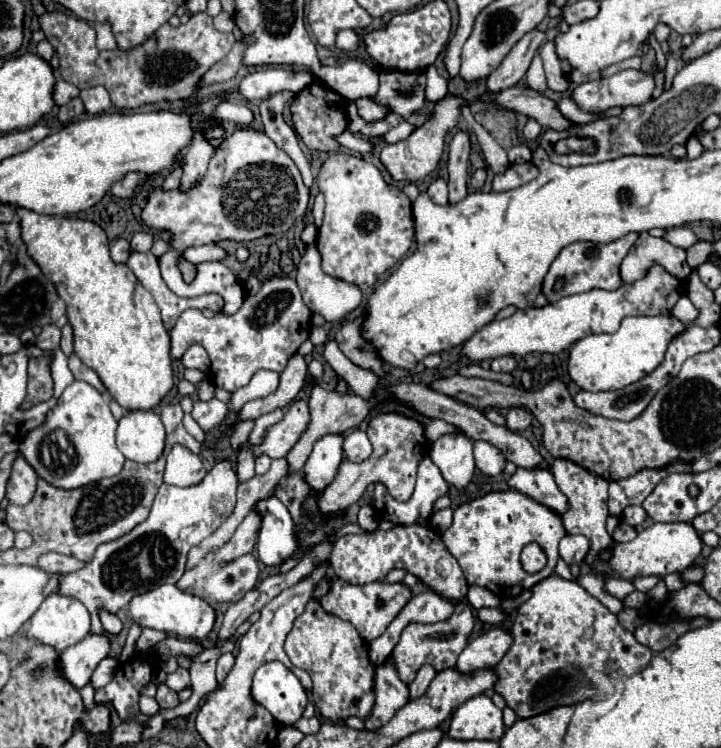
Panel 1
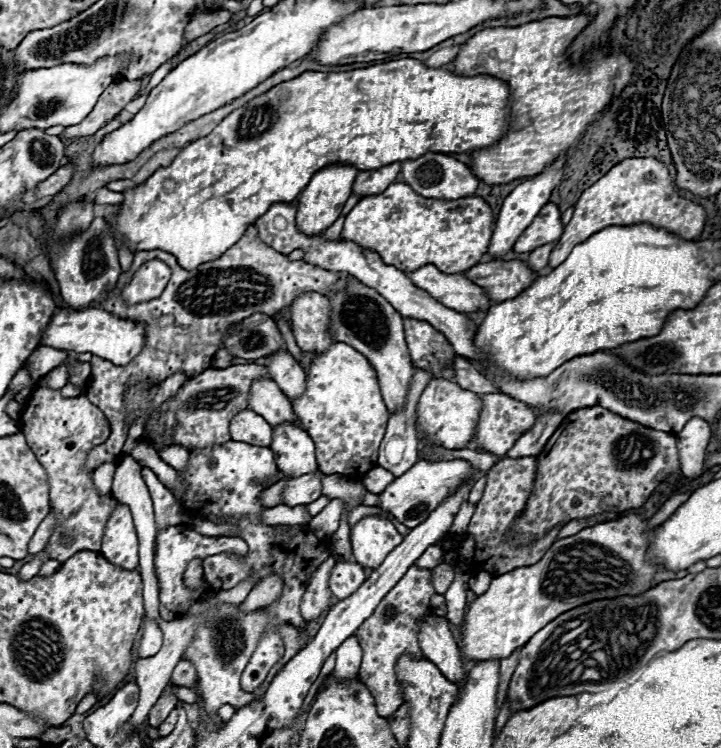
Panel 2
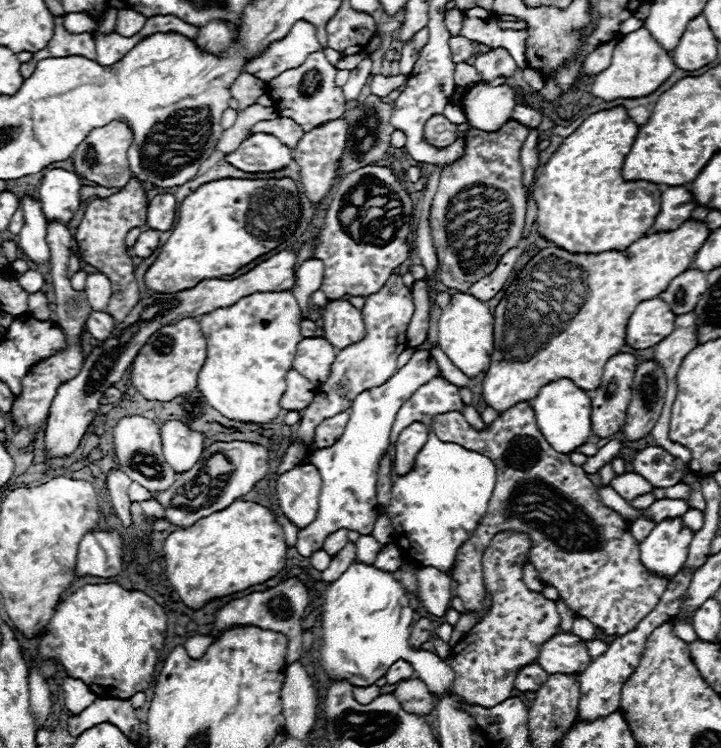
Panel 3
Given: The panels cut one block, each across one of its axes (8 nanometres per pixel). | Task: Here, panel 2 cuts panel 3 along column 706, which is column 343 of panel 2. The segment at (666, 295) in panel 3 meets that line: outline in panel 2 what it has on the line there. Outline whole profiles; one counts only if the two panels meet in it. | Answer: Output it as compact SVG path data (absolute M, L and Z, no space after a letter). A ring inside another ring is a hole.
M248 226L246 232L244 232L244 236L242 236L232 248L228 248L218 260L204 262L204 264L200 264L200 266L194 268L194 270L184 270L184 268L176 262L176 256L162 256L162 250L150 250L150 252L140 250L140 252L134 252L134 262L132 262L132 266L130 266L127 272L121 273L116 286L110 290L108 298L102 300L102 302L98 302L98 308L102 308L102 310L106 310L106 312L110 312L110 314L116 314L116 316L120 316L120 318L124 318L124 320L132 320L132 322L142 324L142 326L144 326L144 340L146 340L146 342L144 342L142 352L140 352L138 356L134 356L126 366L116 366L116 364L108 362L108 360L104 360L104 358L100 358L100 356L92 356L92 358L90 358L92 376L90 376L90 384L88 384L86 392L84 392L84 396L86 396L94 406L98 406L98 408L106 414L106 418L110 420L110 426L112 426L112 434L110 434L110 438L108 438L104 444L100 444L100 446L96 446L96 448L92 448L92 450L88 452L86 462L84 462L84 468L86 468L88 472L92 472L92 470L96 470L98 466L102 466L102 464L106 464L106 462L116 462L118 456L122 454L122 446L124 446L124 442L126 442L126 432L124 432L124 390L126 390L130 384L140 382L140 380L162 382L162 380L166 380L170 374L174 374L174 372L178 372L178 370L184 370L184 372L188 374L188 378L192 378L192 376L196 376L196 374L200 374L202 370L206 370L206 368L212 366L212 358L214 358L216 350L220 350L220 346L222 346L224 332L226 332L232 324L236 324L236 322L240 322L240 320L252 316L254 312L262 312L262 314L268 314L268 316L276 316L280 310L288 308L290 302L292 302L298 294L302 294L302 292L310 292L310 290L312 290L312 292L320 292L320 294L326 296L330 290L340 292L340 290L344 290L344 288L346 288L346 284L340 280L340 274L328 272L328 270L322 270L322 268L316 268L316 266L312 266L312 264L306 264L304 260L290 262L284 254L274 252L272 248L264 246L264 244L260 242L258 230L256 230L254 226ZM152 258L164 260L164 262L172 268L172 278L170 278L166 290L164 290L156 300L150 300L150 302L144 302L144 304L134 304L134 306L124 306L124 304L120 302L120 292L122 288L131 280L136 268L140 268L140 264L144 264L144 260L152 260Z

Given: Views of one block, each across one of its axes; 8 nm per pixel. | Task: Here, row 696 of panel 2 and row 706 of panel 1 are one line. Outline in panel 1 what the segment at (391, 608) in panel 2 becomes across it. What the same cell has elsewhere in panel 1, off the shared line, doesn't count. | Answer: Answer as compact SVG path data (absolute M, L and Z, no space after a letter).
M392 660L376 668L376 704L372 716L364 722L368 730L384 726L408 702L408 686L400 682Z

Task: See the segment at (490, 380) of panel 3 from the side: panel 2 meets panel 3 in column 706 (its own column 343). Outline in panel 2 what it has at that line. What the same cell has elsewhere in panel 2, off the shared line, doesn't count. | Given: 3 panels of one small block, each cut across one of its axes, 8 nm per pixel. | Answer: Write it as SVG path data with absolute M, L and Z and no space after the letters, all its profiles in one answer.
M392 182L382 194L364 196L346 216L344 230L340 238L352 240L368 250L376 250L386 264L392 264L400 268L402 272L412 272L420 266L434 264L446 274L458 274L466 272L468 268L476 266L480 258L486 254L490 236L492 236L492 208L488 202L480 196L466 196L458 200L440 200L440 198L424 198L416 194L408 184L404 182Z

